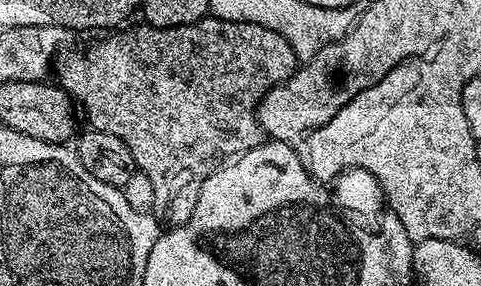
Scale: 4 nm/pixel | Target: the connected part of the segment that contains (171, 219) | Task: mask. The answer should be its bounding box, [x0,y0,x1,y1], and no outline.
[55,16,299,228]

